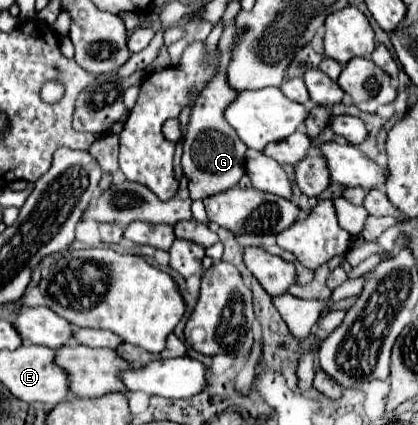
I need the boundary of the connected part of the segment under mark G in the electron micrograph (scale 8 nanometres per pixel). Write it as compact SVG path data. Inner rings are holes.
M229 24L223 30L223 36L219 40L219 50L221 50L219 74L211 80L211 86L207 86L207 90L203 90L203 94L197 98L197 102L191 108L191 118L189 118L189 124L185 130L185 140L183 140L183 172L189 180L189 196L193 200L203 200L209 194L229 190L245 174L247 146L241 142L241 138L235 134L235 130L227 124L227 120L223 116L227 106L239 94L227 82L227 66L231 60L231 52L237 44L239 32L241 30L235 24Z

